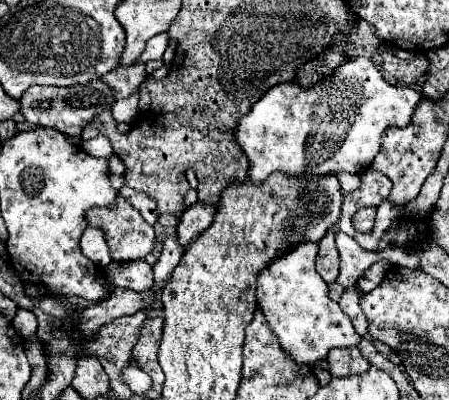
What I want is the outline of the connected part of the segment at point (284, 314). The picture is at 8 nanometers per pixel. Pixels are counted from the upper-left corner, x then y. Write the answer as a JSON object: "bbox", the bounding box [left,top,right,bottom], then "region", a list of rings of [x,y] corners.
{"bbox":[258,243,360,365],"region":[[[302,243],[294,249],[294,265],[284,269],[284,259],[272,261],[268,269],[258,275],[258,303],[280,339],[282,349],[294,361],[304,365],[314,365],[318,359],[324,359],[334,347],[356,347],[360,335],[354,331],[350,317],[328,297],[328,285],[316,273],[314,259],[318,253],[316,243]]]}

